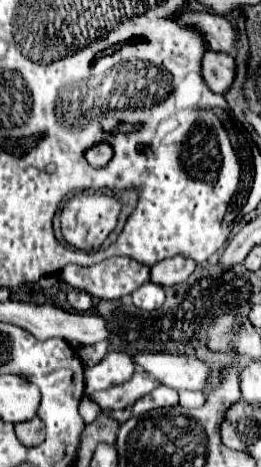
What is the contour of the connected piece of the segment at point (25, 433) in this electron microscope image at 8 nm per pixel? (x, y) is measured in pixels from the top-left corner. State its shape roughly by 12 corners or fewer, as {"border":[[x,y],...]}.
{"border":[[36,416],[16,426],[16,436],[36,446],[44,440],[44,424]]}

